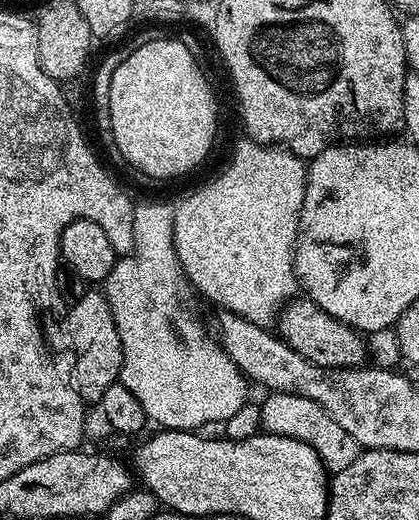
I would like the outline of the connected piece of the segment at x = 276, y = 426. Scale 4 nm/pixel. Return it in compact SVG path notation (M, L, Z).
M276 392L267 397L267 400L260 404L262 428L265 431L284 438L296 438L312 446L312 450L320 454L327 473L345 470L347 466L352 466L352 462L356 462L360 451L358 443L354 441L352 434L348 434L348 430L344 430L344 426L333 420L319 404L292 392Z

